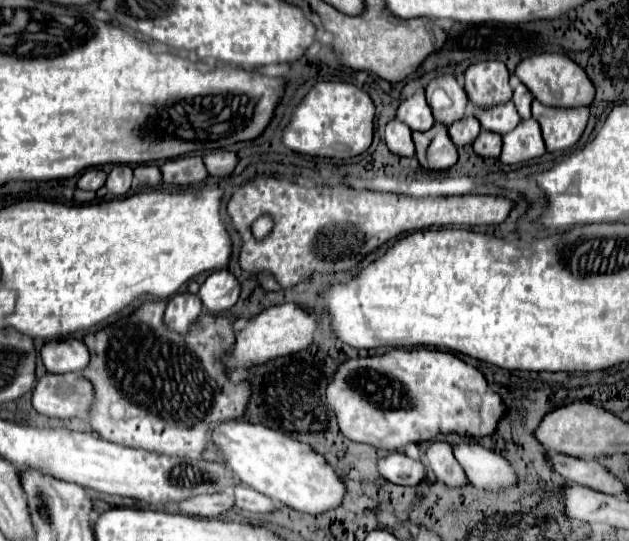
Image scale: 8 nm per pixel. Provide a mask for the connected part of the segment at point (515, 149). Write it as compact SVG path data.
M531 117L523 119L511 133L503 135L503 151L499 159L505 165L513 165L541 157L543 153L545 153L545 141L541 137L541 127Z

